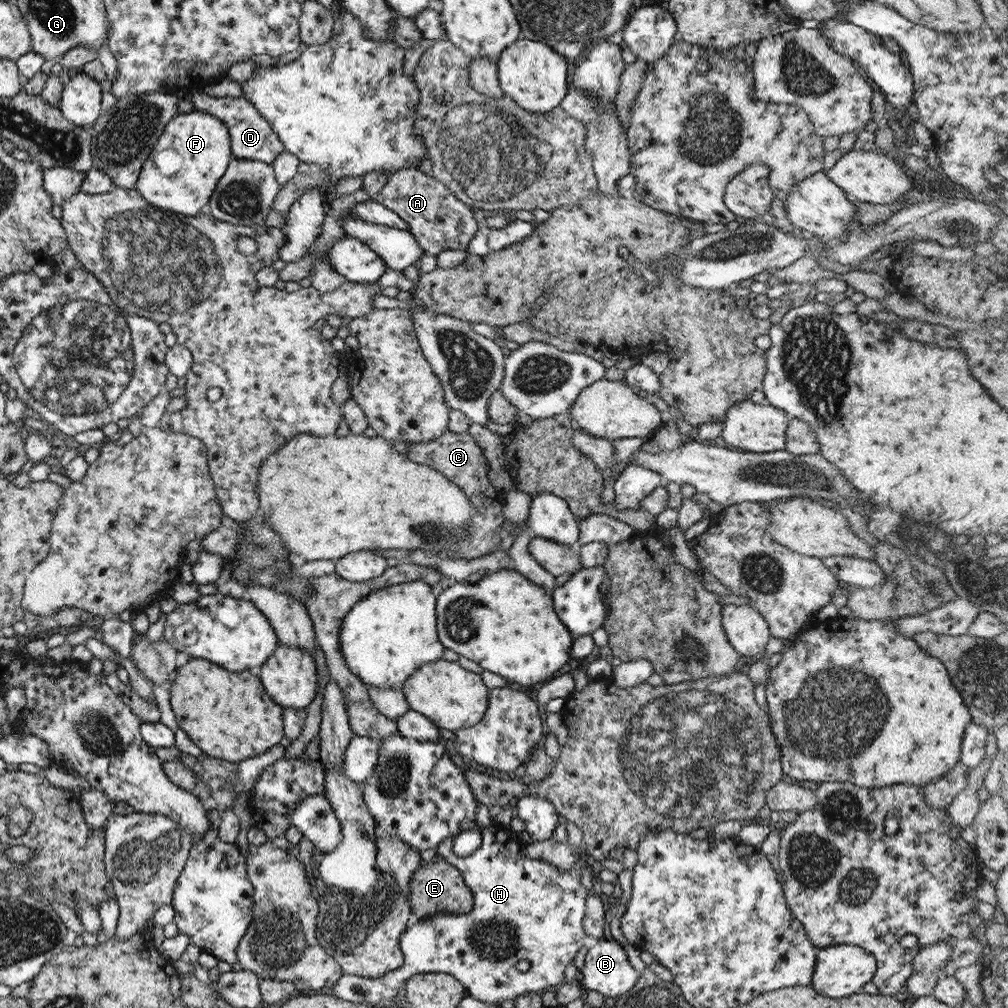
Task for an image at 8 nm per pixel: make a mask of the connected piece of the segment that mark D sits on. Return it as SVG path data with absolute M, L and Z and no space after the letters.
M191 92L188 95L191 104L196 110L207 112L221 120L227 126L229 132L231 154L235 159L261 160L265 164L271 165L278 154L284 151L284 145L277 138L277 135L266 122L257 109L245 97L210 97L205 92Z

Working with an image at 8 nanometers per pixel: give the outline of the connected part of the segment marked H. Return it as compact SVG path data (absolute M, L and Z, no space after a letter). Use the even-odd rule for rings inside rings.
M476 824L475 830L479 832L481 842L479 847L468 856L457 857L453 853L451 836L447 836L437 846L438 856L459 870L464 883L471 891L471 910L455 916L433 915L419 918L415 924L406 927L399 936L403 958L403 965L400 968L371 979L342 974L326 991L328 994L341 1000L363 1002L373 1006L381 1000L388 1000L395 996L411 975L443 973L455 977L473 999L499 1006L499 1002L503 1000L515 1000L516 996L531 991L541 993L545 990L553 990L563 982L567 963L574 958L581 946L589 942L581 924L589 892L581 886L579 866L573 864L571 870L565 872L565 870L557 870L555 866L543 860L529 858L525 852L525 845L519 840L519 829L508 831L495 824L490 828L481 828ZM519 960L529 961L527 971L520 972L515 968Z

